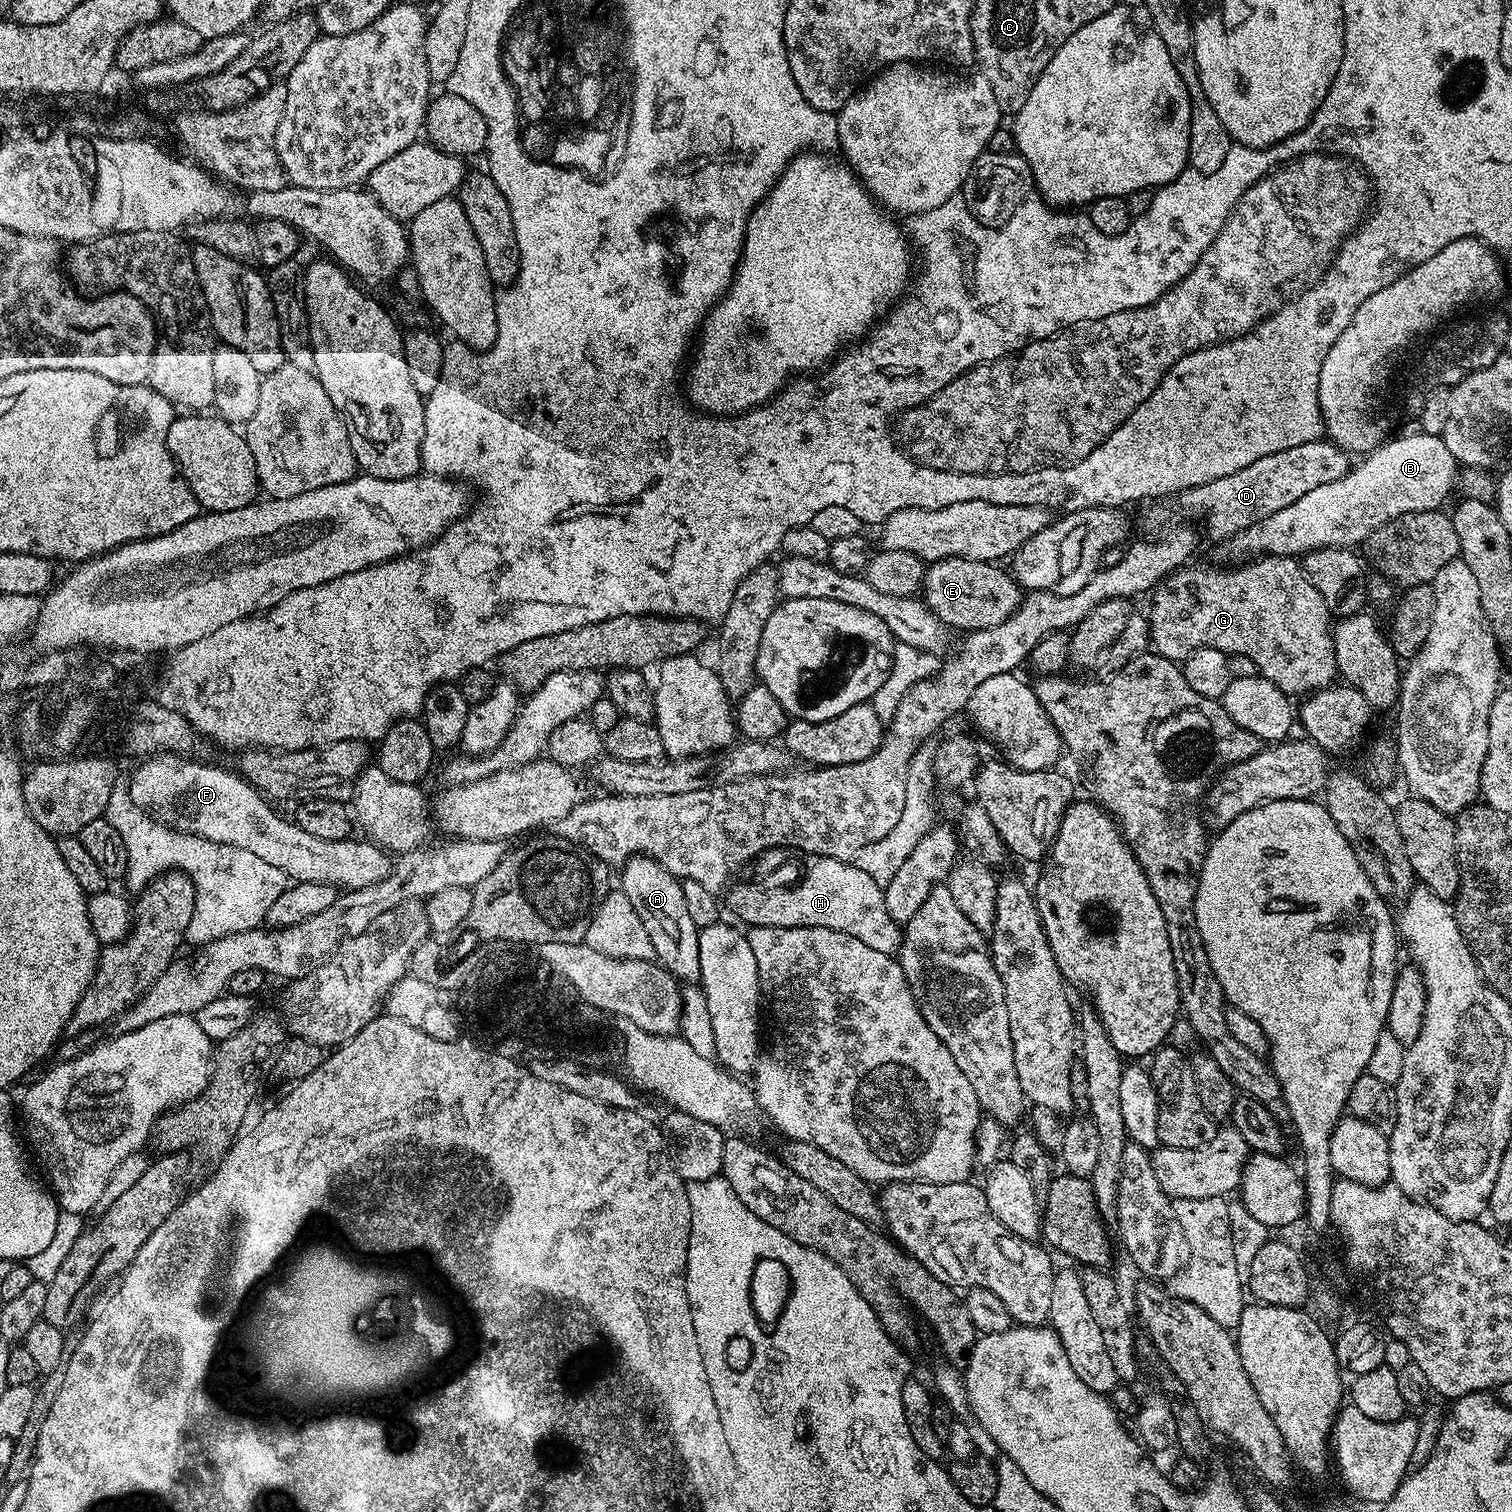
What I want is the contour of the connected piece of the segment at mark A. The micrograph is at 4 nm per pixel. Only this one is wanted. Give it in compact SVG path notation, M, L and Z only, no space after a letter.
M632 856L621 872L624 873L620 876L619 891L630 898L630 906L634 906L638 918L642 918L642 926L646 926L646 934L650 934L650 943L654 945L656 960L681 982L699 981L700 929L694 926L690 914L686 914L683 883L649 856Z

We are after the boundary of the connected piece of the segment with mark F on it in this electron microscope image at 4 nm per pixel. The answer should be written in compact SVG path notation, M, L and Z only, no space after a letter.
M152 754L137 764L140 765L137 766L132 781L126 785L126 791L128 797L137 806L143 808L149 816L158 818L161 824L166 824L177 832L189 832L191 836L197 836L203 840L241 848L250 854L258 854L258 858L262 858L262 862L270 862L270 866L276 869L277 873L285 877L293 876L291 878L293 881L328 883L340 890L351 890L370 886L386 878L389 872L393 871L394 864L389 853L367 839L314 838L314 834L306 834L306 830L299 828L291 819L283 820L272 809L275 807L235 771L227 772L224 768L215 768L212 762L190 760L175 754Z

